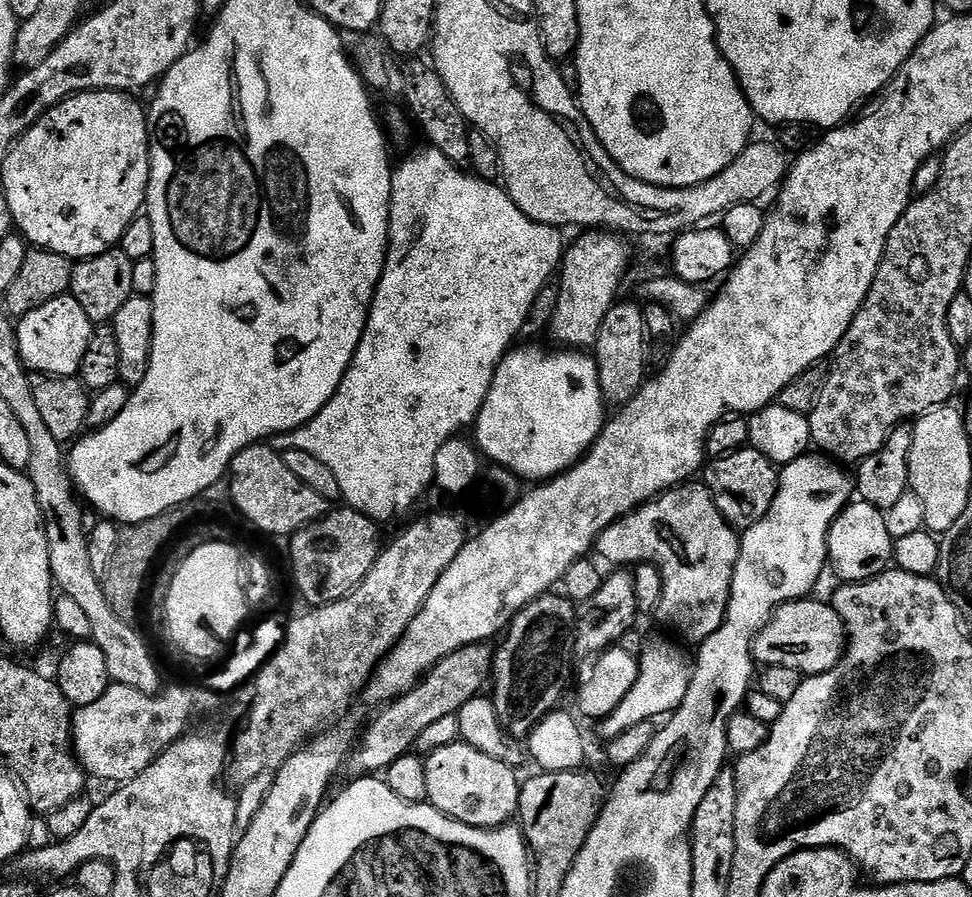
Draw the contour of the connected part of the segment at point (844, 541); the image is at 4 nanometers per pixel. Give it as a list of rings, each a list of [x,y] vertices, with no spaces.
[[[863,502],[849,503],[838,514],[828,531],[828,564],[841,581],[861,584],[889,571],[894,560],[894,532],[888,529],[888,520],[881,509]]]

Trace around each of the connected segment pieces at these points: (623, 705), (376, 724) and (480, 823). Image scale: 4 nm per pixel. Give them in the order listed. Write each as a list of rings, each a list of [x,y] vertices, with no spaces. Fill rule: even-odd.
[[[649,639],[638,657],[640,677],[634,682],[630,694],[618,702],[618,706],[609,716],[603,717],[600,732],[604,738],[622,735],[630,726],[638,726],[644,720],[655,721],[656,716],[667,717],[679,708],[686,698],[686,690],[692,681],[693,665],[681,645],[667,644],[664,640]]]
[[[491,643],[471,644],[465,648],[460,648],[454,654],[450,654],[444,660],[437,662],[418,683],[405,694],[391,701],[387,706],[381,707],[380,712],[372,720],[372,725],[368,729],[363,729],[358,743],[350,757],[350,768],[352,764],[352,776],[364,778],[369,774],[380,774],[394,763],[398,758],[409,755],[415,749],[416,740],[424,730],[429,729],[434,722],[439,722],[441,718],[456,716],[475,696],[481,695],[485,691],[484,683],[489,683],[494,672],[494,648]]]
[[[457,742],[447,744],[441,748],[434,748],[427,753],[424,760],[426,766],[427,803],[446,814],[451,820],[469,824],[475,828],[499,828],[507,825],[508,820],[520,811],[521,777],[516,777],[517,769],[511,764],[502,762],[498,758],[490,758],[490,754],[482,754],[482,750],[474,750],[474,746]]]

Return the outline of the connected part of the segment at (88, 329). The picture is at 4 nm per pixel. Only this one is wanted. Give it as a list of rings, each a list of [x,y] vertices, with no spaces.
[[[65,294],[46,302],[46,306],[38,306],[38,310],[30,310],[30,314],[19,317],[16,324],[16,342],[20,360],[32,374],[45,376],[76,376],[82,366],[82,358],[86,354],[86,346],[90,346],[94,325],[86,318],[86,310],[78,306],[71,294]]]

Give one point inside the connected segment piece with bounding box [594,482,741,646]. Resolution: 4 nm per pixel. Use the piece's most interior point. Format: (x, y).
(682, 532)

